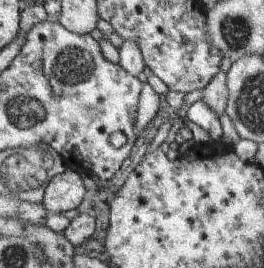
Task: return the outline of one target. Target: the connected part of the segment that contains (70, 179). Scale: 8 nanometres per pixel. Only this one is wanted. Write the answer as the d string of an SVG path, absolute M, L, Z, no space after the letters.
M66 168L51 178L41 203L49 213L61 213L77 208L87 194L82 174Z

